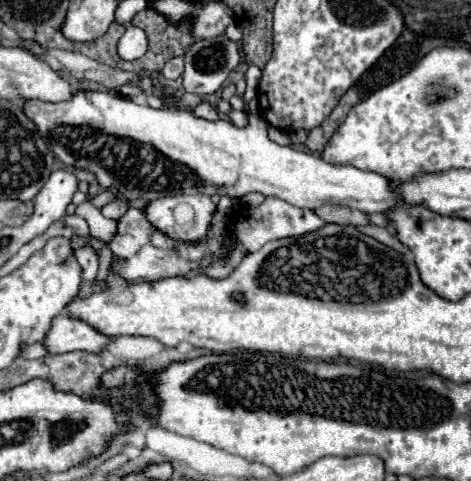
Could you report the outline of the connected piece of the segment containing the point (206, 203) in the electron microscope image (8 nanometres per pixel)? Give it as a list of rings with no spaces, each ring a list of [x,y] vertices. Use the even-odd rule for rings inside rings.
[[[206,194],[158,198],[152,200],[146,208],[146,216],[154,228],[162,230],[164,234],[170,234],[170,238],[188,242],[196,242],[206,234],[212,214],[214,204]]]

